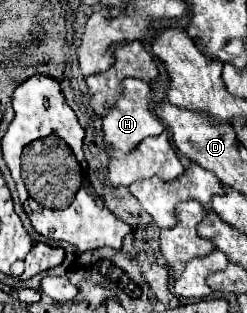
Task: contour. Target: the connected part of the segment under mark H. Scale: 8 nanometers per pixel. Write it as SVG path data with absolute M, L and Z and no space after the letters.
M126 78L122 82L124 86L124 94L122 98L108 110L108 114L102 120L102 128L104 128L104 140L108 142L108 154L110 156L126 156L130 154L146 136L156 136L164 130L162 122L148 110L148 106L152 104L152 86L144 80L136 80L136 78Z

